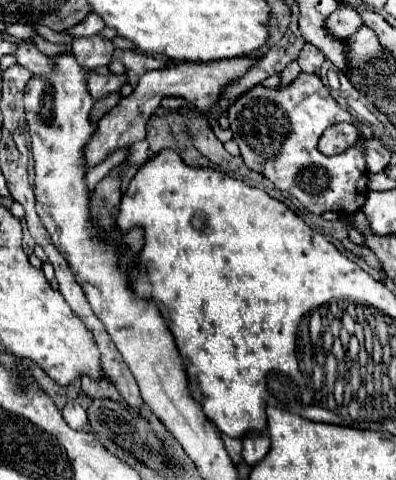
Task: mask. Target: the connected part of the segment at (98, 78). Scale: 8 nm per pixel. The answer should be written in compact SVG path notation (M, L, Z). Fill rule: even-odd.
M89 70L89 76L87 76L87 84L89 84L89 92L93 96L93 100L101 100L105 98L107 94L111 94L113 90L119 92L123 84L127 84L129 78L127 74L109 74L109 76L101 76L101 74L95 74L93 70Z

